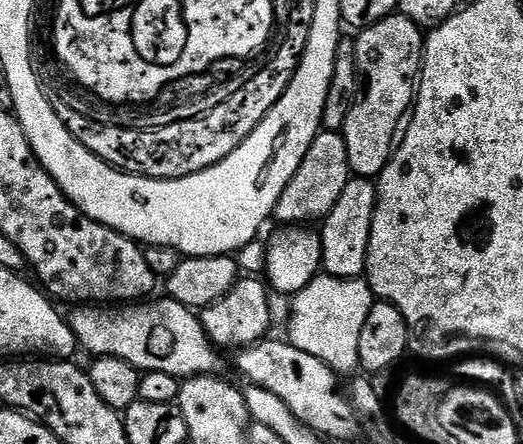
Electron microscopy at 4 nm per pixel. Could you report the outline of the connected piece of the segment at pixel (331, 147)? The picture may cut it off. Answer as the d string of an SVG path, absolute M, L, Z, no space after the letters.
M319 130L308 153L304 153L304 161L300 161L300 169L288 181L280 201L276 205L273 218L282 225L310 225L325 219L327 213L340 201L340 193L344 193L344 185L352 177L348 149L344 137L336 131Z

